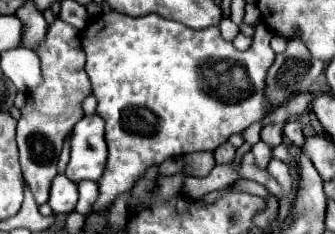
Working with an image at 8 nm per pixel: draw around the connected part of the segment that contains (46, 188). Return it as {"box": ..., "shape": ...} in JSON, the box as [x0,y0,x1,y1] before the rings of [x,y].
{"box":[18,18,92,204],"shape":[[[56,18],[48,24],[46,38],[34,48],[40,58],[42,82],[36,86],[28,98],[22,116],[18,120],[18,150],[20,150],[20,166],[24,172],[24,180],[30,186],[36,204],[48,202],[52,178],[58,174],[56,164],[62,152],[66,136],[72,132],[74,124],[82,120],[82,102],[92,94],[88,74],[84,72],[84,50],[80,44],[80,32]]]}

